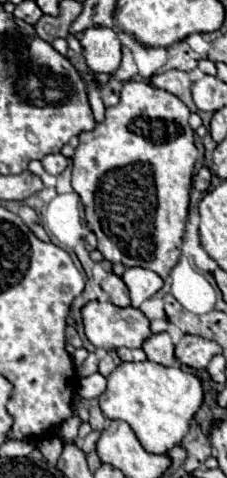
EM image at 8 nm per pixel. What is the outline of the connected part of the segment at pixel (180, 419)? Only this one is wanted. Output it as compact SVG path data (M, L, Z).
M154 361L122 363L110 373L108 387L98 403L104 417L126 421L148 453L166 453L182 441L194 413L200 409L202 385L196 375L180 367L164 367Z

